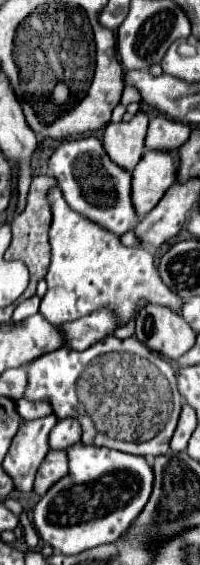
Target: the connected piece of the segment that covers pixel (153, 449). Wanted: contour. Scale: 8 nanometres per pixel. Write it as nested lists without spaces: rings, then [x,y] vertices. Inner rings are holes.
[[[110,336],[104,338],[102,342],[96,342],[84,352],[58,348],[54,352],[36,358],[36,362],[30,362],[26,366],[26,374],[28,374],[28,384],[26,384],[24,398],[52,402],[52,410],[56,418],[80,420],[84,430],[82,434],[84,444],[108,446],[108,448],[116,448],[146,458],[154,458],[170,452],[170,438],[174,434],[180,408],[182,408],[182,396],[176,390],[176,374],[174,368],[164,358],[150,352],[134,336],[126,340]]]

